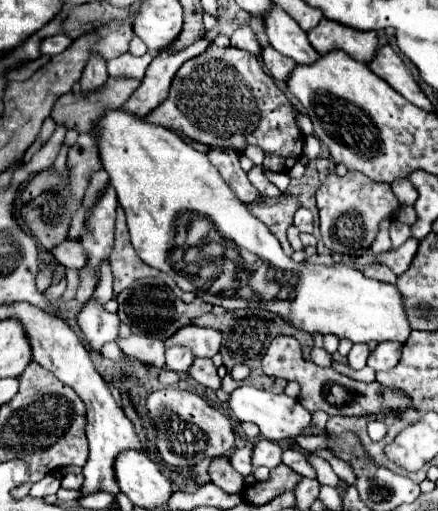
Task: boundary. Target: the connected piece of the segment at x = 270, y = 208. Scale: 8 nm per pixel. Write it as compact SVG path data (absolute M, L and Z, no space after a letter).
M281 194L279 198L263 198L263 204L251 204L249 210L255 218L259 218L281 242L285 254L293 254L293 248L287 240L287 228L293 224L293 214L299 208L297 200L293 196Z

